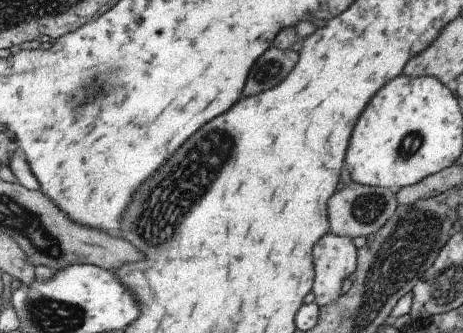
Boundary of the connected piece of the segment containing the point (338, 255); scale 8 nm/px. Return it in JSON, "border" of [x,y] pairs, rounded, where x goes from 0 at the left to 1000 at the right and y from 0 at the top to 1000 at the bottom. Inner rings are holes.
{"border":[[[702,700],[676,736],[678,910],[689,922],[719,910],[737,880],[737,847],[769,805],[769,745],[749,709]]]}

